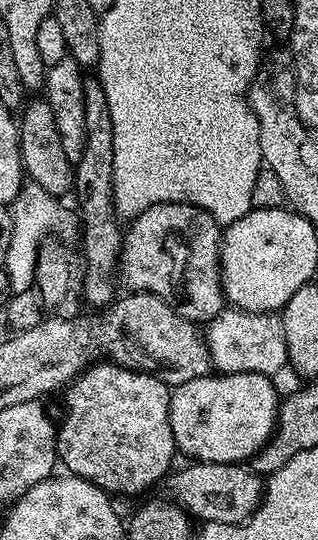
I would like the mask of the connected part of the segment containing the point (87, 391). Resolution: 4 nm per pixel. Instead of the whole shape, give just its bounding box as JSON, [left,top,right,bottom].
[56,360,178,495]

